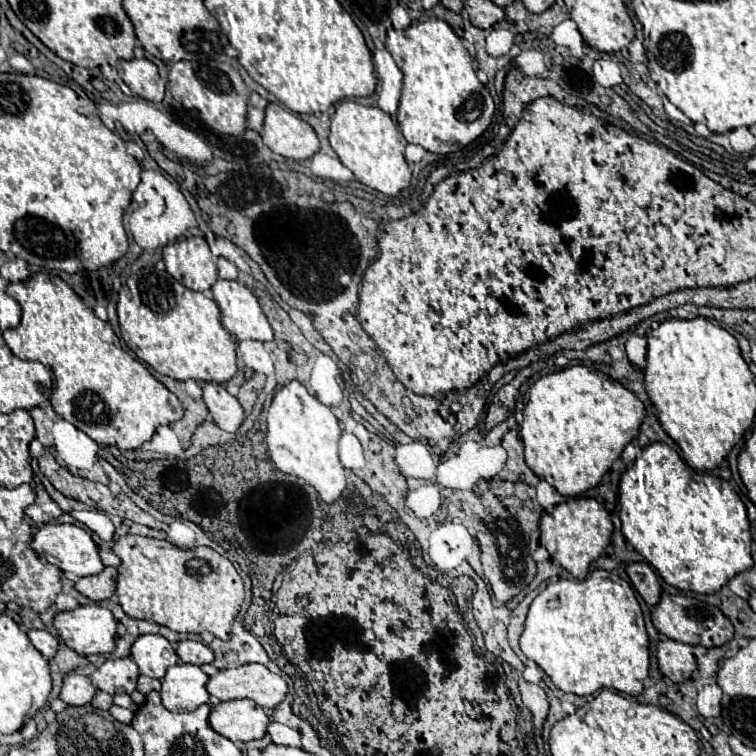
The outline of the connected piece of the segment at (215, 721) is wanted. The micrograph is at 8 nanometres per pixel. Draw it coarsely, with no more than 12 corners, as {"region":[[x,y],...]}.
{"region":[[220,702],[210,726],[232,742],[266,736],[256,702]]}

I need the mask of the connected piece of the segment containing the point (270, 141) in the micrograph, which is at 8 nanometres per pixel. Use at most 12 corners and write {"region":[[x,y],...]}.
{"region":[[266,106],[262,140],[274,154],[306,160],[320,150],[312,126]]}

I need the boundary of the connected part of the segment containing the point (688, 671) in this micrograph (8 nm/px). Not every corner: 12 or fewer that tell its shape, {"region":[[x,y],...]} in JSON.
{"region":[[668,638],[658,644],[660,672],[672,682],[696,670],[692,646]]}

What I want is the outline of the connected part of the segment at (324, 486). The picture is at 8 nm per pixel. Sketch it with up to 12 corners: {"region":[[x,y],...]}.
{"region":[[298,380],[266,428],[280,472],[332,504],[346,488],[342,430]]}

